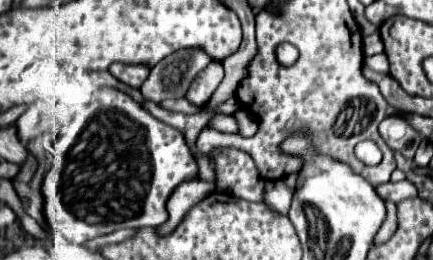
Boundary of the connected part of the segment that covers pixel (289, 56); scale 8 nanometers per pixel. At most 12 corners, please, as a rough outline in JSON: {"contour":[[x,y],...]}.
{"contour":[[283,43],[277,47],[281,65],[291,65],[299,51],[293,45]]}

